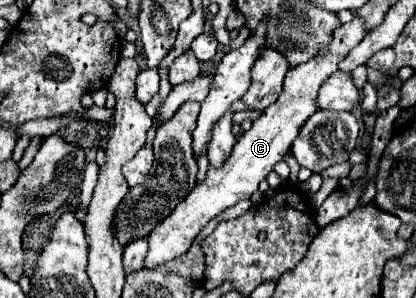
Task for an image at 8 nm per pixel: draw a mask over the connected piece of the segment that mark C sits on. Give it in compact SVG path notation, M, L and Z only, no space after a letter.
M355 16L351 24L343 24L333 32L333 42L325 50L321 50L313 60L299 64L287 72L283 82L283 92L277 98L277 102L271 104L271 108L267 108L267 112L263 112L253 122L253 126L239 136L235 148L231 150L231 156L227 156L227 160L219 168L209 166L205 180L197 182L197 186L191 190L191 196L187 196L187 200L183 200L183 204L179 204L179 208L175 208L175 212L171 212L171 216L167 216L155 228L155 232L151 232L149 252L143 260L145 268L157 268L185 254L187 248L193 244L195 236L207 226L209 220L213 220L219 212L231 208L239 200L249 198L259 188L259 182L267 178L273 166L279 160L283 160L283 156L291 150L293 140L299 136L299 126L303 126L303 122L311 116L311 112L317 112L315 100L321 84L333 72L339 70L337 64L347 56L347 52L353 46L357 46L363 40L363 36L365 36L363 20Z

